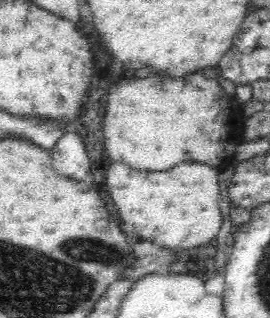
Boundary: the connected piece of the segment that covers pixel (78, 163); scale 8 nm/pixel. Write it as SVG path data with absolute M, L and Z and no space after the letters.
M67 131L62 135L50 154L54 171L68 180L82 182L82 179L91 173L90 156L86 145L76 133Z

